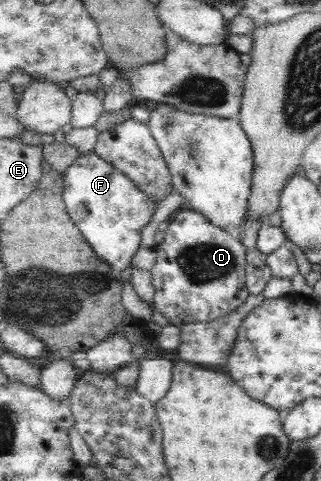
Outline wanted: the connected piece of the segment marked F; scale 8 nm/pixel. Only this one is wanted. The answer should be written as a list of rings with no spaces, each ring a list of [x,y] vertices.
[[[95,152],[86,155],[81,154],[72,166],[63,175],[65,178],[65,202],[71,215],[72,222],[79,227],[84,239],[88,240],[92,249],[98,253],[104,261],[112,264],[112,268],[123,271],[125,268],[132,267],[134,256],[138,253],[142,244],[142,230],[152,222],[155,210],[160,200],[149,196],[140,187],[135,186],[133,180],[128,178],[118,167],[112,166],[107,159],[100,158]]]

